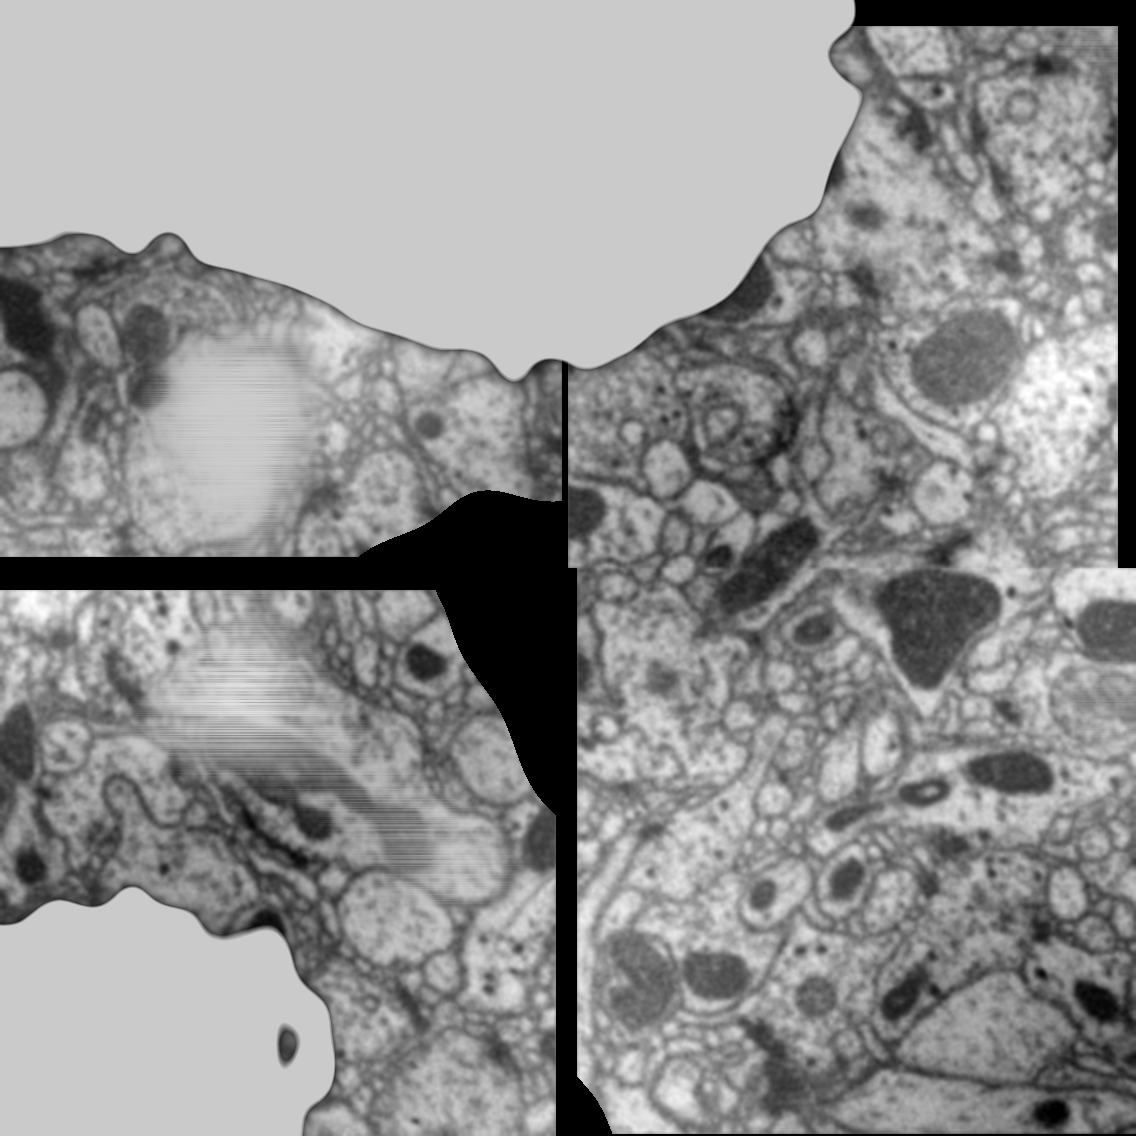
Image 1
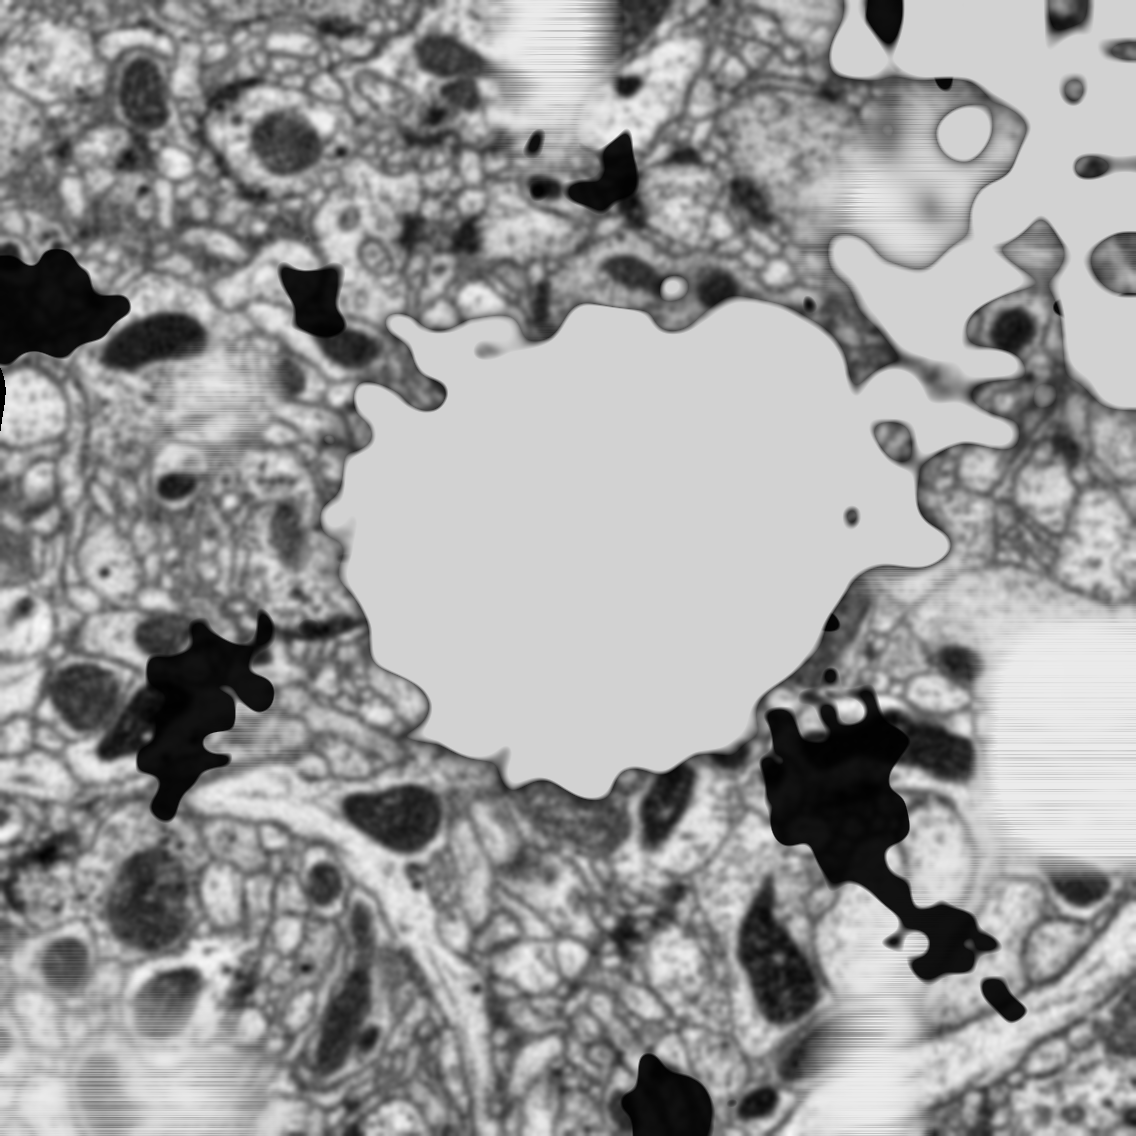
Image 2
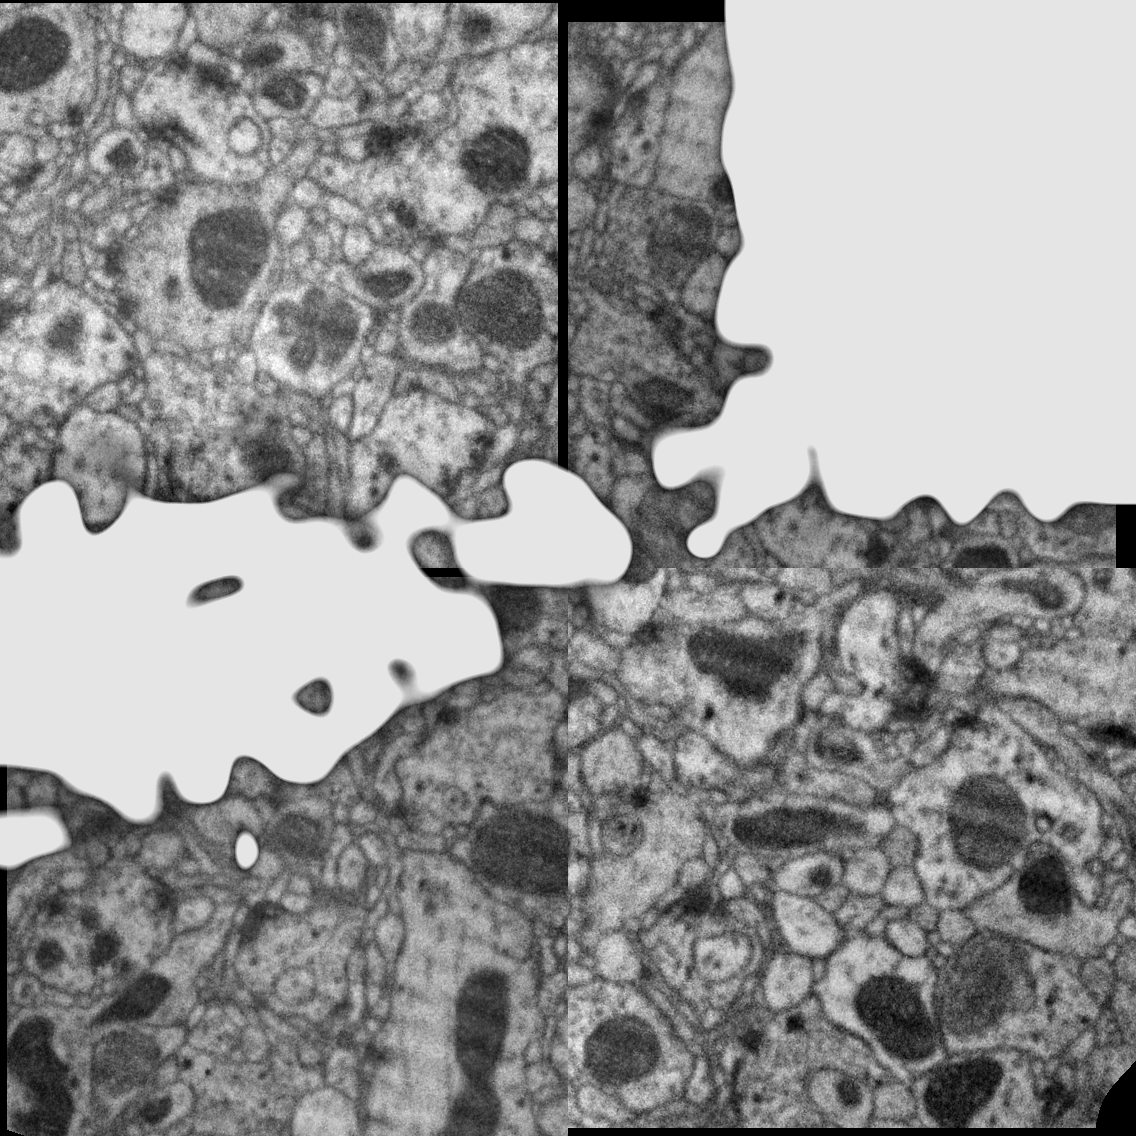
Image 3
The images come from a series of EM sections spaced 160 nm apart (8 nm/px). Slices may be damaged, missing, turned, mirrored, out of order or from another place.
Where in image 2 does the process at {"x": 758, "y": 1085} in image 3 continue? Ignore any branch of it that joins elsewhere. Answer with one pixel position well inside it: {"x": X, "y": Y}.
{"x": 137, "y": 888}

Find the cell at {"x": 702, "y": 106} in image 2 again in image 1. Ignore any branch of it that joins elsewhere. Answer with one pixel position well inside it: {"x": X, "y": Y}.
{"x": 443, "y": 971}

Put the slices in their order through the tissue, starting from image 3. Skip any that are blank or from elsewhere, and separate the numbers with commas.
3, 1, 2

